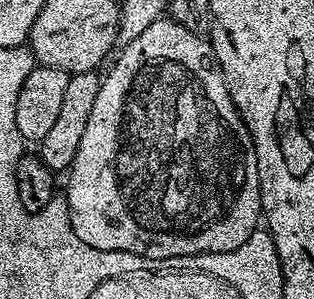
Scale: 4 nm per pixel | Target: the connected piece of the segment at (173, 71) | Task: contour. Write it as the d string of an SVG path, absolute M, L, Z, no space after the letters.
M174 24L177 35L153 35L148 31L139 33L135 41L124 44L120 48L121 56L117 64L101 81L99 97L95 97L95 105L91 108L91 117L87 120L87 130L79 140L79 149L73 158L73 165L67 172L69 188L63 192L63 198L69 205L71 229L75 229L75 237L91 245L91 249L104 251L126 251L135 253L142 260L145 259L173 259L176 255L192 257L199 253L225 253L237 249L251 237L251 233L258 230L259 220L262 218L261 186L259 185L259 169L255 161L253 143L249 140L249 130L241 119L241 114L229 96L221 66L213 52L213 44L208 38L202 37L196 31L185 33L183 25Z

